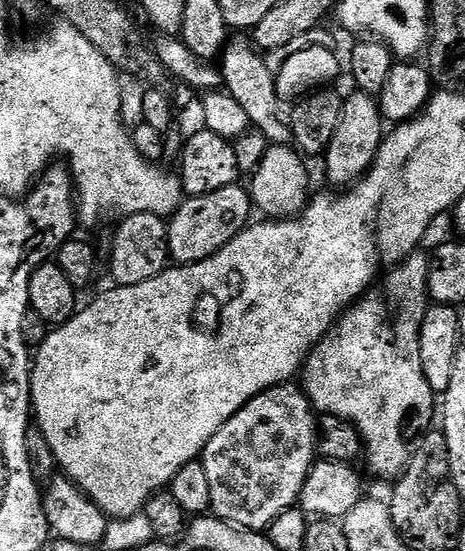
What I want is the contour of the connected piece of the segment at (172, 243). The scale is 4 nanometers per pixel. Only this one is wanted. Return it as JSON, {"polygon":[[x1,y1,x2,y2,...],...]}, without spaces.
{"polygon":[[243,186,222,188,213,194,184,199,167,225,167,250,176,265,196,264,217,254,236,234,248,227,253,201]]}

